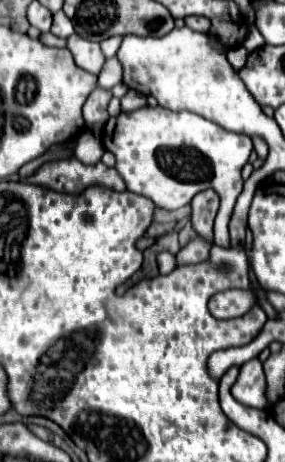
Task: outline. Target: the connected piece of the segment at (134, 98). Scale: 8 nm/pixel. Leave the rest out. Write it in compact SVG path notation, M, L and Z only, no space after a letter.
M130 89L124 97L122 97L122 111L136 111L140 107L146 107L146 95Z

